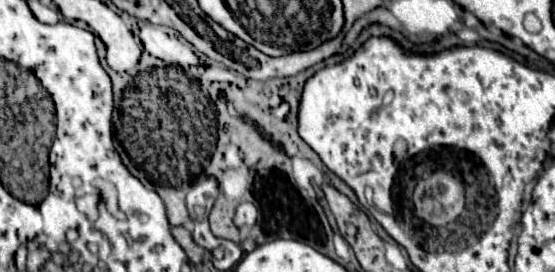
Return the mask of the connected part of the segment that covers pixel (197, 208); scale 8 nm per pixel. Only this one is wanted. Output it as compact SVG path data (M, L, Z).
M205 177L199 183L195 183L186 196L186 206L191 219L207 217L215 199L217 199L217 183L213 177Z

